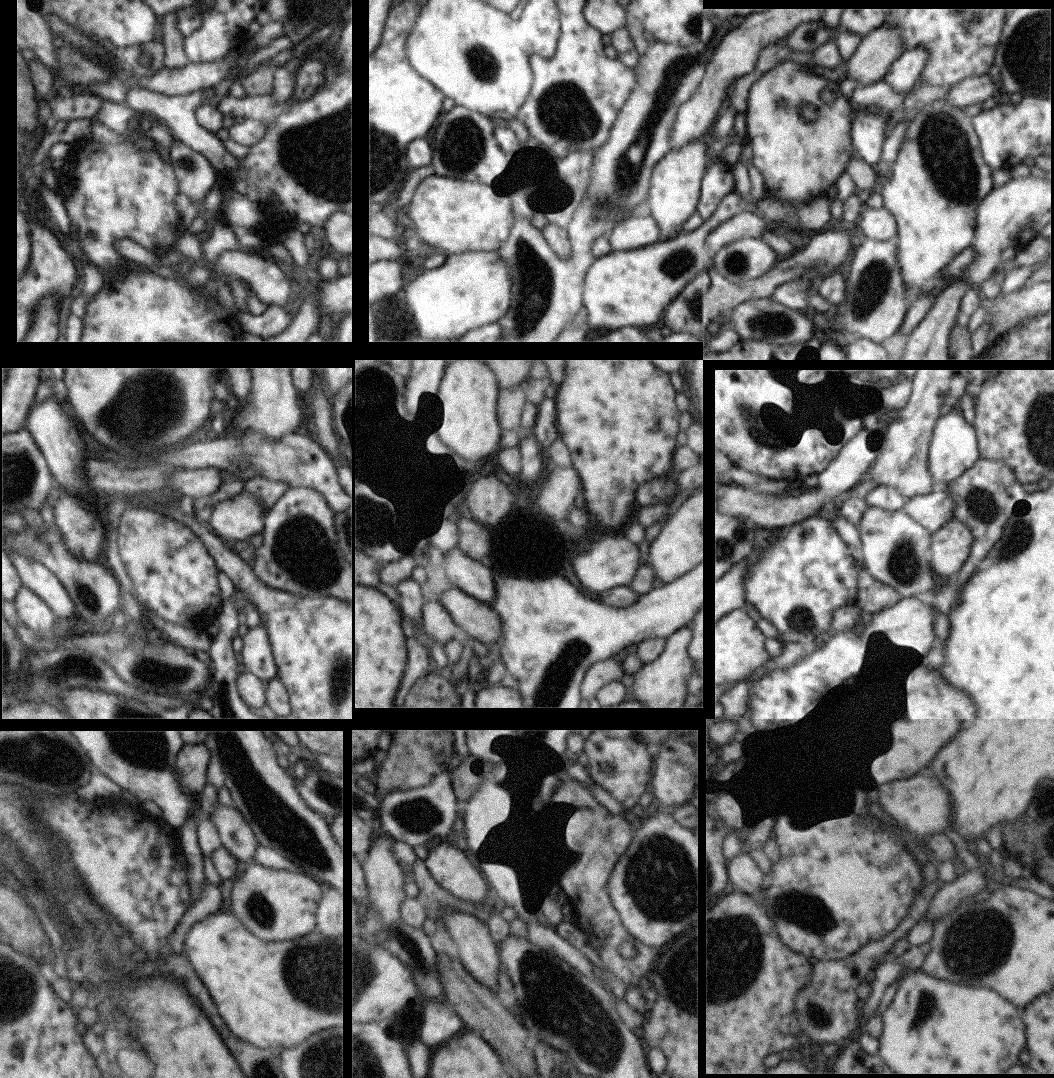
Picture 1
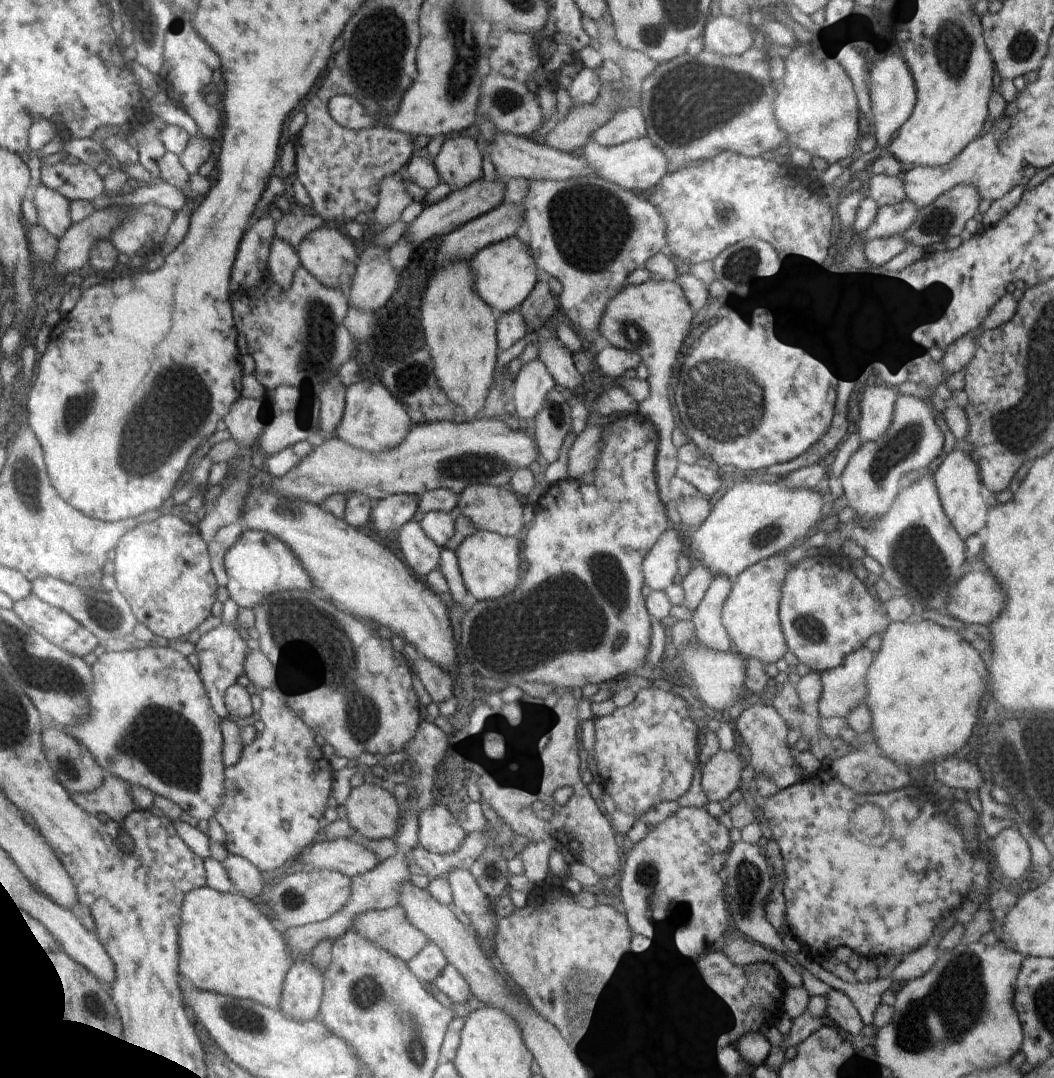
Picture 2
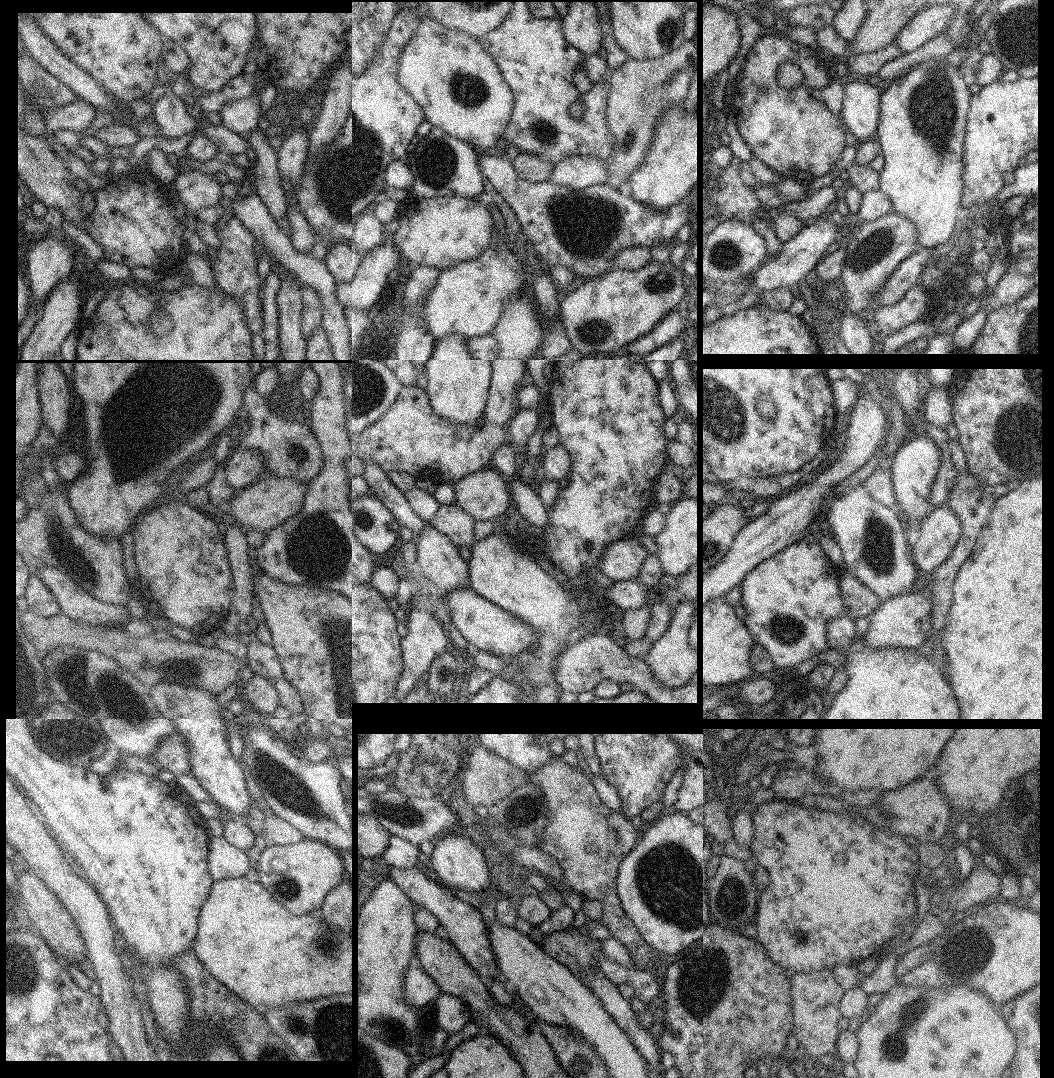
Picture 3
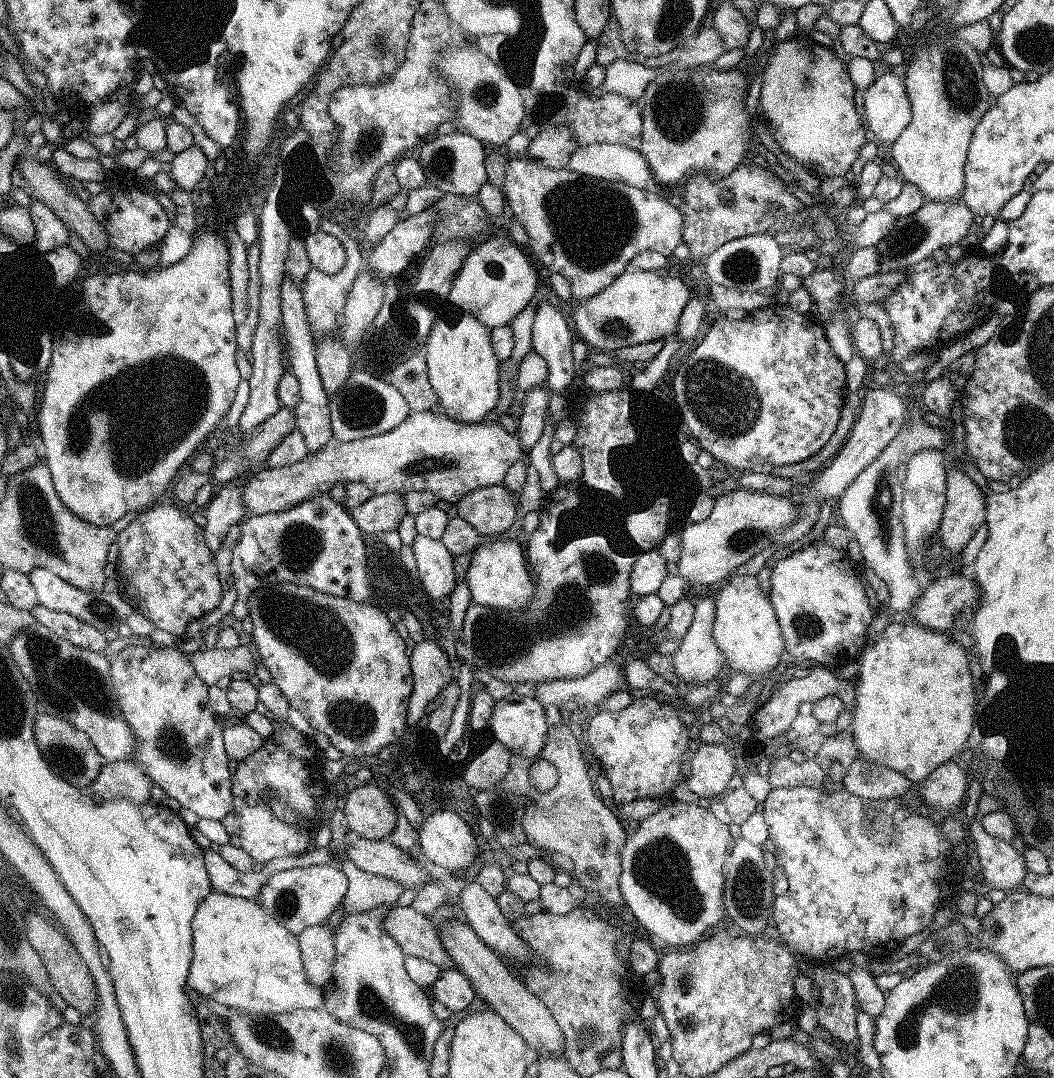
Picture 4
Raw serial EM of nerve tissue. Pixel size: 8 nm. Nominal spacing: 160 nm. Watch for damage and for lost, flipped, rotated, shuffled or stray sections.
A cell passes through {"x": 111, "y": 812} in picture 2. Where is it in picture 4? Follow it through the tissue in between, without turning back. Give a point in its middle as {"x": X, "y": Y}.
{"x": 123, "y": 780}

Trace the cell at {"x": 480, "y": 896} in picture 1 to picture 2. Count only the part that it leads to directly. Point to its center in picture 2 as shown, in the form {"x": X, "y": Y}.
{"x": 438, "y": 832}

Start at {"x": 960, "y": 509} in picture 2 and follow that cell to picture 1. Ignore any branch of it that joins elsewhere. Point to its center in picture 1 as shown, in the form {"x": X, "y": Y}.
{"x": 951, "y": 545}

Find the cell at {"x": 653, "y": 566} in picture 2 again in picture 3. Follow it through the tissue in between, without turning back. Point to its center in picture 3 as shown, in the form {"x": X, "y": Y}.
{"x": 622, "y": 561}

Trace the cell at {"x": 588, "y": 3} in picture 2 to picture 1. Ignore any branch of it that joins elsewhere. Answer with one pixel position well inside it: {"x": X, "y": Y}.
{"x": 604, "y": 13}

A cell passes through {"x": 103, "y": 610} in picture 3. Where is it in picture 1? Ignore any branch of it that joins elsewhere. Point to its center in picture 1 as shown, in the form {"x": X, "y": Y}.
{"x": 36, "y": 577}

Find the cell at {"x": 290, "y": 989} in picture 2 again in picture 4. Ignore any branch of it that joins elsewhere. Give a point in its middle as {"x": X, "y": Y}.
{"x": 318, "y": 943}

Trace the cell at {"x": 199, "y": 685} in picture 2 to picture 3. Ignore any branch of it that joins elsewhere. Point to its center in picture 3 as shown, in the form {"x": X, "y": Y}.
{"x": 196, "y": 715}

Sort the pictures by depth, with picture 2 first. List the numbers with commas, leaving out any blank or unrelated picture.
2, 4, 3, 1

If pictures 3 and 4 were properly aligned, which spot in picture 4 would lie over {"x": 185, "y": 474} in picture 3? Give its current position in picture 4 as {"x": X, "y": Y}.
{"x": 169, "y": 470}

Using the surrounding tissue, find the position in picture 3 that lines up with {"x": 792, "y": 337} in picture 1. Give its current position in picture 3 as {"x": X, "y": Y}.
{"x": 779, "y": 323}

